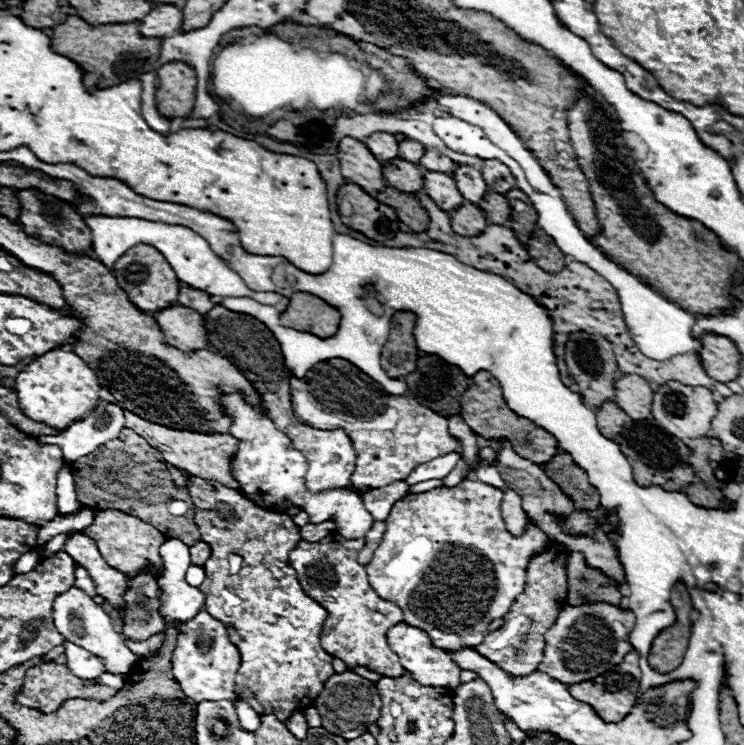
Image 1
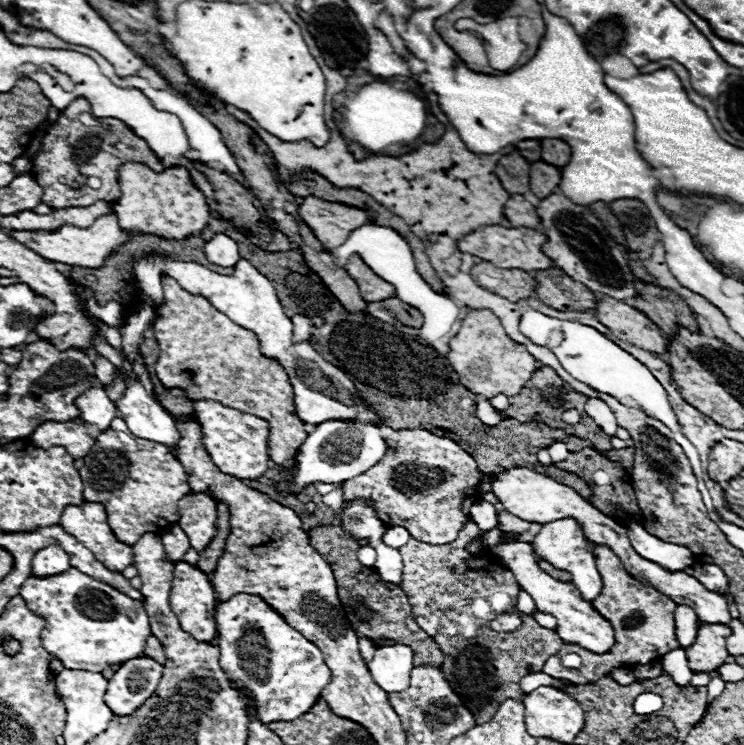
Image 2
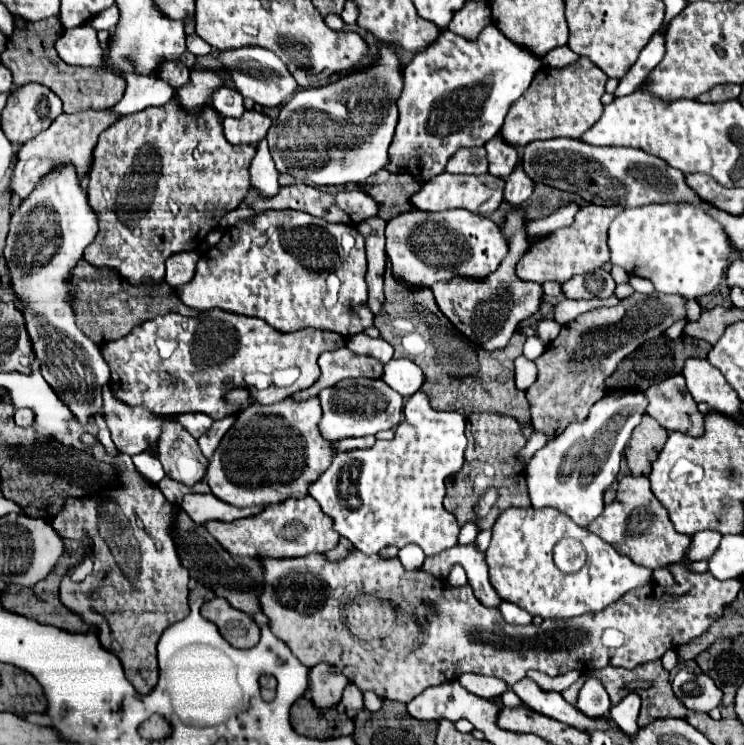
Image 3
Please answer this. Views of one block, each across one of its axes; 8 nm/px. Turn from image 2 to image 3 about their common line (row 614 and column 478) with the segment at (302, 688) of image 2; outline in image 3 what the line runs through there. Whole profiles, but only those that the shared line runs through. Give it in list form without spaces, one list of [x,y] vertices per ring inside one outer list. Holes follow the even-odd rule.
[[[410,210],[388,222],[386,254],[392,264],[392,274],[404,280],[406,288],[418,290],[430,288],[436,282],[448,282],[456,276],[484,280],[508,254],[508,240],[496,222],[466,210],[434,214]]]

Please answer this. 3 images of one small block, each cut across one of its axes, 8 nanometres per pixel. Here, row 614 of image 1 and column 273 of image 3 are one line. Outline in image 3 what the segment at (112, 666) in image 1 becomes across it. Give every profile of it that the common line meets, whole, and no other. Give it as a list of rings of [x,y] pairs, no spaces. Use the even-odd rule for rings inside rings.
[[[238,48],[238,50],[224,50],[220,54],[222,66],[230,68],[232,72],[232,80],[238,86],[240,94],[246,98],[252,98],[256,104],[260,106],[268,106],[268,108],[276,108],[288,102],[288,98],[294,96],[294,92],[298,90],[298,82],[294,80],[294,76],[288,72],[286,64],[270,50],[264,48]]]

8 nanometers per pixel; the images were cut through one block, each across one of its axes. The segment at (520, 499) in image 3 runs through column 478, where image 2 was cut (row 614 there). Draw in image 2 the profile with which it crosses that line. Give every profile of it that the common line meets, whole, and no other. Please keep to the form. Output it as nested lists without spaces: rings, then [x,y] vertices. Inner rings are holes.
[[[470,522],[468,526],[464,526],[464,530],[460,530],[458,538],[452,544],[444,544],[444,546],[428,546],[422,544],[414,538],[410,538],[410,542],[400,548],[402,552],[402,562],[404,562],[404,580],[402,580],[402,590],[408,596],[408,602],[412,604],[412,614],[418,622],[418,626],[428,632],[434,642],[438,644],[438,648],[444,654],[444,662],[440,666],[440,670],[444,672],[444,678],[450,682],[450,688],[462,698],[462,702],[468,706],[468,710],[472,712],[476,724],[484,724],[488,722],[498,706],[508,700],[508,698],[524,698],[522,690],[520,690],[520,678],[532,672],[542,672],[544,662],[556,654],[560,650],[560,646],[564,644],[560,640],[560,636],[554,630],[542,628],[532,616],[522,616],[522,612],[518,612],[516,608],[516,596],[518,596],[518,582],[514,580],[514,574],[510,570],[506,570],[492,552],[482,552],[478,556],[470,556],[466,552],[466,544],[478,536],[478,526],[474,522]],[[502,612],[516,612],[522,620],[522,624],[514,630],[514,632],[494,632],[488,622],[492,618],[496,618]]]

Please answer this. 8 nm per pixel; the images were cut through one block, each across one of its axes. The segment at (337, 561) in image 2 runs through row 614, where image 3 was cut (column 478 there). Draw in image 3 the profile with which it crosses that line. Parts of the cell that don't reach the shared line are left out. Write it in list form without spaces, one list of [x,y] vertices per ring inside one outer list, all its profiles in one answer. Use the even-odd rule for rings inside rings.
[[[388,266],[384,274],[384,292],[386,302],[382,306],[382,312],[376,316],[374,326],[380,330],[380,336],[394,346],[394,358],[410,358],[424,370],[426,382],[422,390],[428,392],[436,410],[462,412],[464,418],[474,412],[504,414],[516,418],[518,424],[522,426],[530,426],[528,400],[526,394],[514,386],[514,372],[512,372],[514,358],[522,354],[526,336],[516,332],[506,348],[494,352],[482,350],[482,354],[478,354],[474,348],[470,348],[470,342],[450,324],[450,320],[442,316],[442,312],[434,304],[430,290],[420,292],[402,290]],[[412,332],[420,334],[426,340],[426,350],[422,354],[410,354],[402,344],[402,338]]]

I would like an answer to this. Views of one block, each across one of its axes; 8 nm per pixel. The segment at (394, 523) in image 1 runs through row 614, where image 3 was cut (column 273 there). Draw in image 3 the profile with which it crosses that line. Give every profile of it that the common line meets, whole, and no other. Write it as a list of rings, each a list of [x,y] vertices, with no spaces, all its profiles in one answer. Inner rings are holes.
[[[236,388],[226,396],[230,404],[240,404],[242,410],[236,414],[236,424],[226,432],[220,446],[216,448],[214,456],[210,458],[210,466],[206,472],[206,482],[210,486],[210,492],[232,506],[246,508],[246,506],[268,506],[268,504],[280,504],[286,498],[302,498],[308,492],[308,486],[330,466],[330,460],[334,456],[334,446],[326,444],[322,436],[318,436],[318,398],[310,398],[302,404],[294,404],[294,400],[282,400],[276,404],[250,404],[248,392],[242,388]]]

